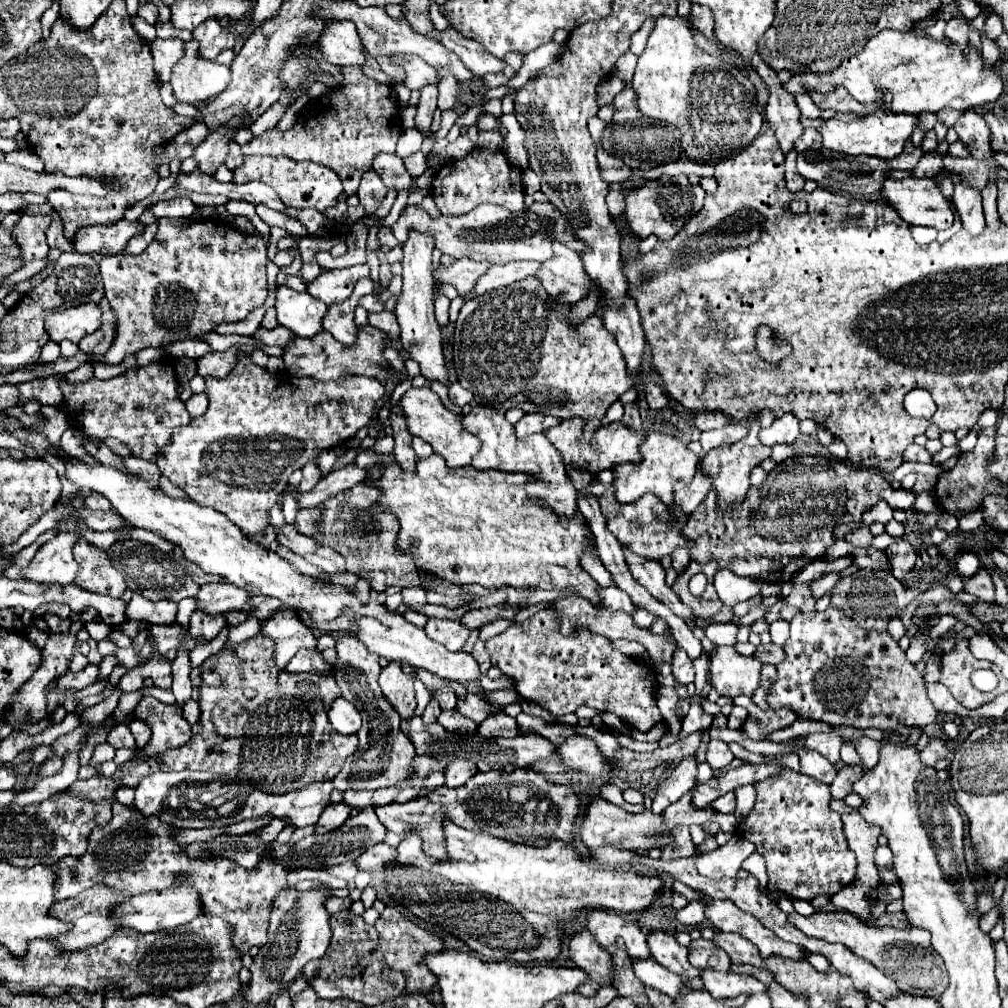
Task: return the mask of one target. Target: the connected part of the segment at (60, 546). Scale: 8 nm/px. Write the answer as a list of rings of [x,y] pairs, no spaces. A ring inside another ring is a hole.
[[[58,533],[46,541],[34,555],[34,559],[20,571],[20,579],[34,583],[60,583],[68,585],[74,581],[80,569],[72,557],[72,545],[78,541],[78,533]]]

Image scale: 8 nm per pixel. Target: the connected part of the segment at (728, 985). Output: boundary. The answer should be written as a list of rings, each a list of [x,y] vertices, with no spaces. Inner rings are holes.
[[[704,969],[700,973],[700,979],[704,983],[704,989],[716,997],[716,999],[726,999],[726,997],[736,997],[740,993],[756,993],[764,991],[766,987],[752,975],[740,975],[740,973],[726,973],[726,971],[712,971]]]

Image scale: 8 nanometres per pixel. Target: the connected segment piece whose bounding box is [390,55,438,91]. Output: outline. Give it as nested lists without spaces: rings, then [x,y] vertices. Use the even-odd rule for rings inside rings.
[[[392,55],[390,61],[398,67],[406,69],[406,77],[402,79],[402,83],[408,89],[416,89],[420,91],[426,83],[436,83],[438,85],[438,73],[432,65],[424,63],[420,57],[414,55]]]

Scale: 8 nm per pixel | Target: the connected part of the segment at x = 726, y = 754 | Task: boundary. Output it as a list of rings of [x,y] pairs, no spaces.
[[[712,739],[712,741],[708,743],[708,749],[706,749],[706,763],[716,771],[716,769],[726,767],[728,761],[734,761],[734,755],[732,755],[732,751],[728,749],[728,745],[726,745],[724,741]]]

